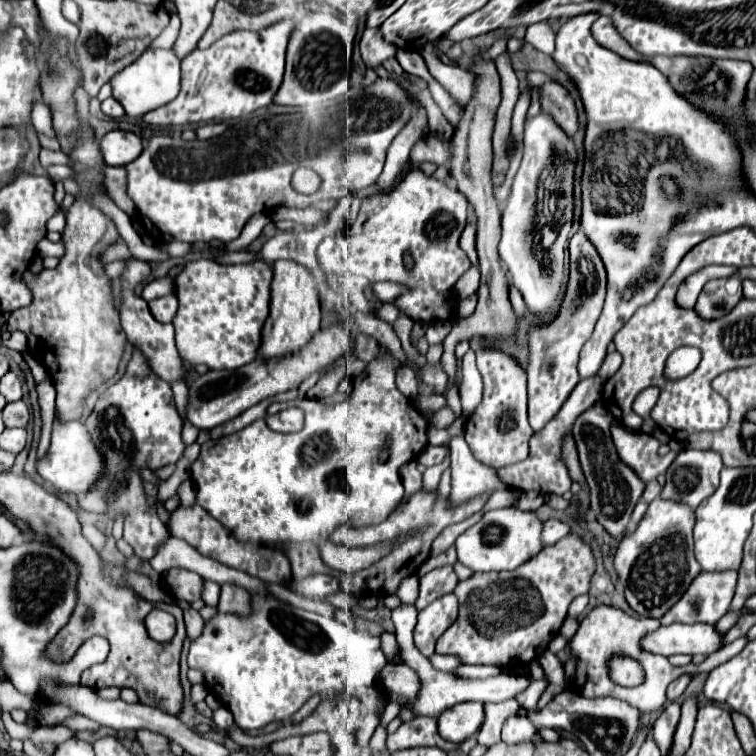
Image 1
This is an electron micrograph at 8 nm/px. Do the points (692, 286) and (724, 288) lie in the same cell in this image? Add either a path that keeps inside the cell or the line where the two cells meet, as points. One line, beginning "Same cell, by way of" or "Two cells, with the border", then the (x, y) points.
Two cells, with the border (694, 310), (703, 287), (709, 281), (731, 278), (739, 274)

